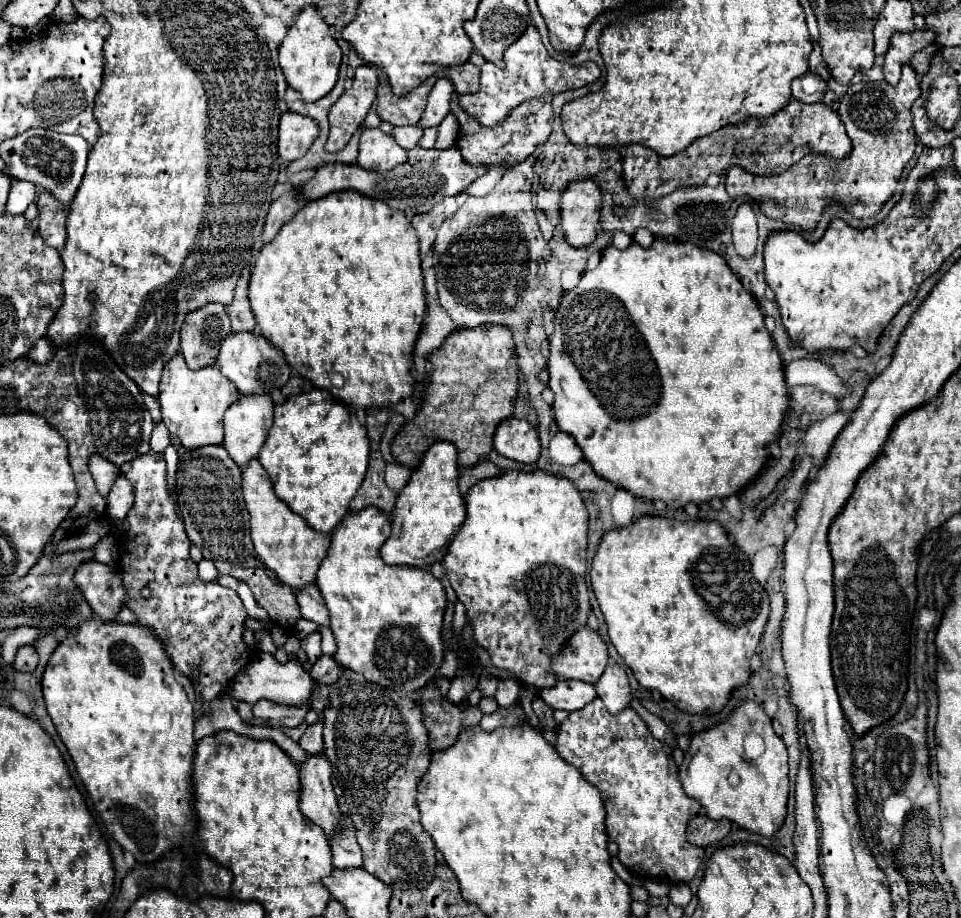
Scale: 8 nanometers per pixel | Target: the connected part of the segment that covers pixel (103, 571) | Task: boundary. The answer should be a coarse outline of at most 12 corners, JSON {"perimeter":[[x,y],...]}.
{"perimeter":[[83,563],[75,583],[101,621],[127,597],[115,565]]}

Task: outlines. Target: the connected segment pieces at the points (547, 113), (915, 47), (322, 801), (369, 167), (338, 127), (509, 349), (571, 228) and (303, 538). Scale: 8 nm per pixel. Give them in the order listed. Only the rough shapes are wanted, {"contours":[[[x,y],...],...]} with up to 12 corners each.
{"contours":[[[549,99],[485,129],[459,105],[457,149],[475,165],[513,167],[553,131]],[[931,31],[895,33],[885,55],[885,81],[897,85],[901,67],[935,41]],[[323,755],[307,757],[301,773],[301,813],[327,839],[343,831]],[[363,129],[357,165],[389,171],[407,151],[381,129]],[[357,67],[353,85],[329,111],[327,151],[349,143],[379,81],[373,67]],[[507,327],[453,331],[429,395],[393,441],[415,469],[449,441],[471,467],[509,419]],[[571,183],[561,195],[561,225],[573,247],[601,231],[601,189]],[[257,459],[243,469],[251,539],[295,591],[313,585],[331,535],[275,495]]]}

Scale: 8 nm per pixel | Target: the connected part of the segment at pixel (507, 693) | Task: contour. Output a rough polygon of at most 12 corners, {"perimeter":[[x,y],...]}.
{"perimeter":[[501,679],[495,694],[500,707],[518,702],[521,687],[515,679]]}

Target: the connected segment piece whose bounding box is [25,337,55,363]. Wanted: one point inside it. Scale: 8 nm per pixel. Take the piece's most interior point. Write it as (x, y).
(41, 352)

